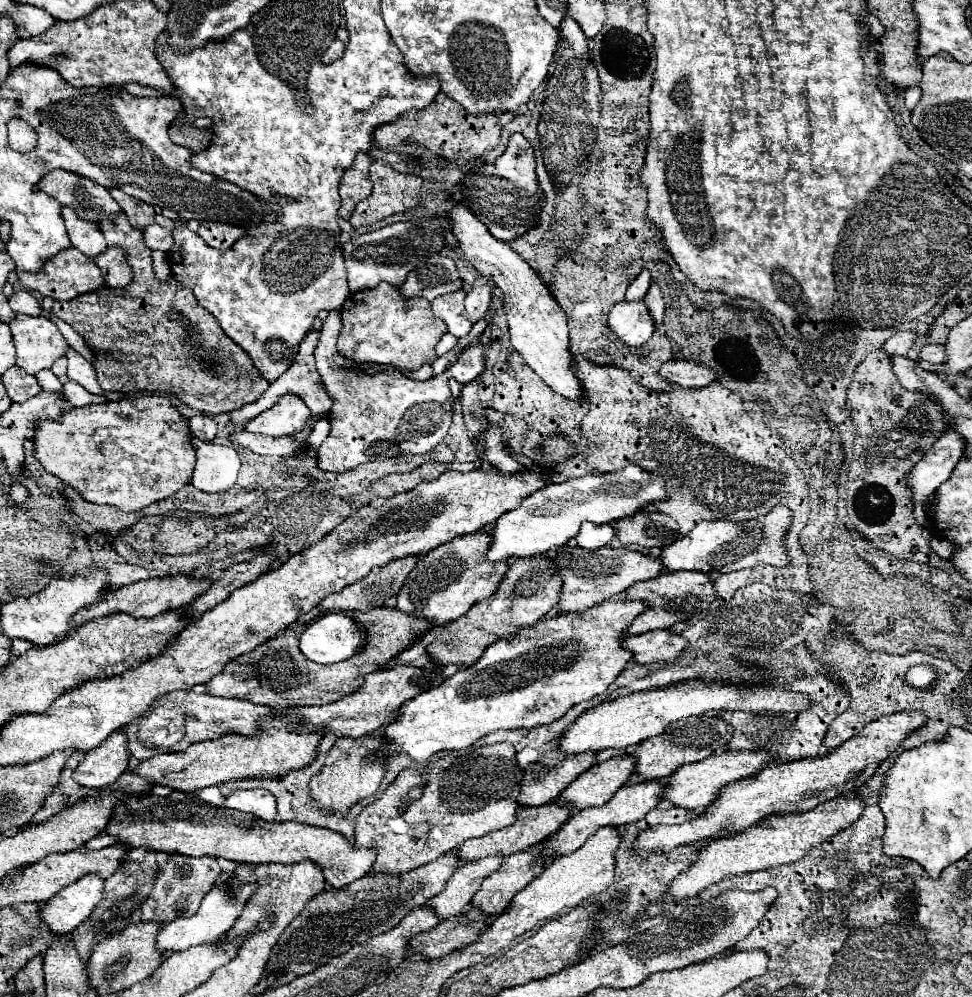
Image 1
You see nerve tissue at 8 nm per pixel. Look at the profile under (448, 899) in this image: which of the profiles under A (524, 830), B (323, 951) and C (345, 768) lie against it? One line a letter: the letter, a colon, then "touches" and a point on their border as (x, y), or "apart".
A: touches (482, 857)
B: touches (445, 885)
C: apart

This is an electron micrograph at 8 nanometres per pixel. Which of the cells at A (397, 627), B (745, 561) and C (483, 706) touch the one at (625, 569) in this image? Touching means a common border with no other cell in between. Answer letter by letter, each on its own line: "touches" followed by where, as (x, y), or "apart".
A: apart
B: touches (662, 563)
C: touches (589, 607)

